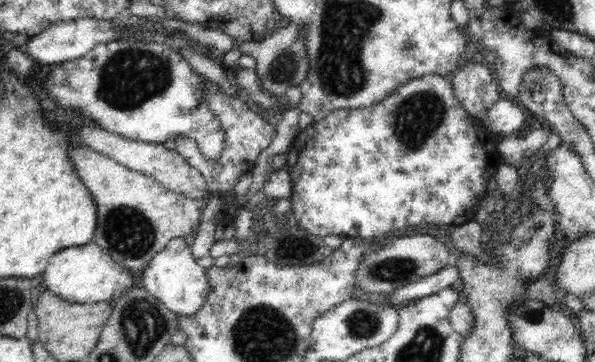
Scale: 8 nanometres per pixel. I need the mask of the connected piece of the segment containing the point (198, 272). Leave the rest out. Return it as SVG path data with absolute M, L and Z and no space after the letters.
M184 238L173 239L143 268L142 287L162 301L172 312L182 316L194 316L204 304L208 291L206 269L196 263L190 246Z

